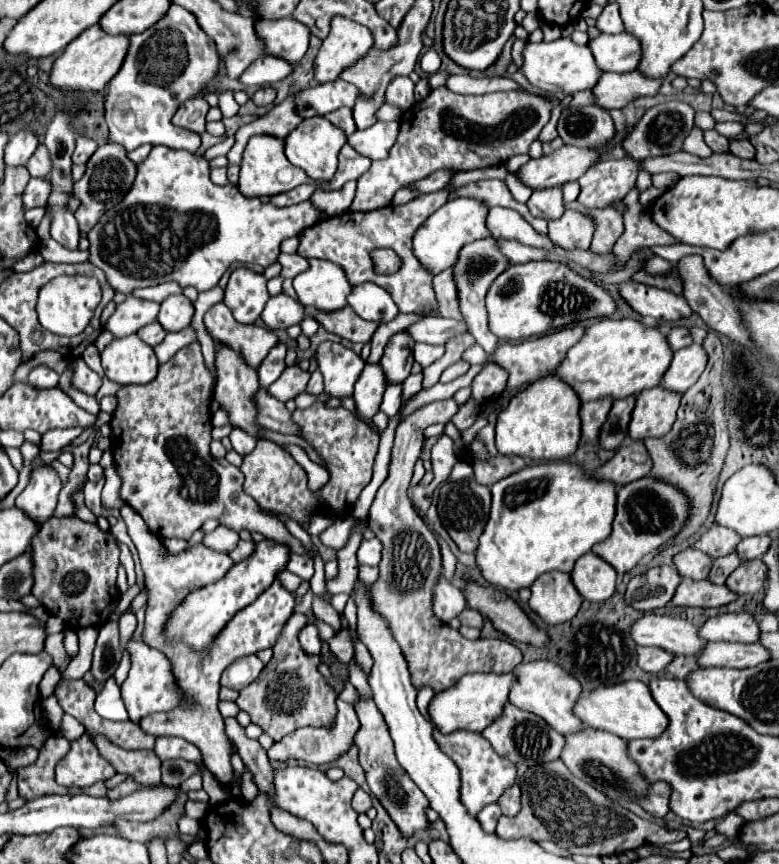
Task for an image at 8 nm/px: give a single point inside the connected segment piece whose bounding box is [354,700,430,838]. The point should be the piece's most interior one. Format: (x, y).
(407, 807)

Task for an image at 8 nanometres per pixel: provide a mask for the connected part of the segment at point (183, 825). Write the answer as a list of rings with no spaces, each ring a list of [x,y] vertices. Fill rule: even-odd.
[[[182,816],[178,820],[178,832],[180,834],[198,834],[200,830],[200,822],[194,820],[194,818],[188,818],[188,816]]]

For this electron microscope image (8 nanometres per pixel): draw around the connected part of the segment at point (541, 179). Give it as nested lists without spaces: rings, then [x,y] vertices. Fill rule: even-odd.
[[[562,146],[560,150],[530,160],[516,172],[516,178],[530,190],[542,190],[552,186],[562,186],[566,182],[578,180],[598,158],[600,152],[582,150],[574,146]]]

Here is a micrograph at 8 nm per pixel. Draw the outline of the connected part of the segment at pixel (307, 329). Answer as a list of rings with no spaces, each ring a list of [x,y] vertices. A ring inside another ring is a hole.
[[[308,314],[308,316],[306,316],[302,322],[300,322],[300,328],[302,328],[302,334],[310,338],[310,336],[314,336],[314,334],[318,332],[320,322],[318,322],[314,316],[310,316],[310,314]]]

